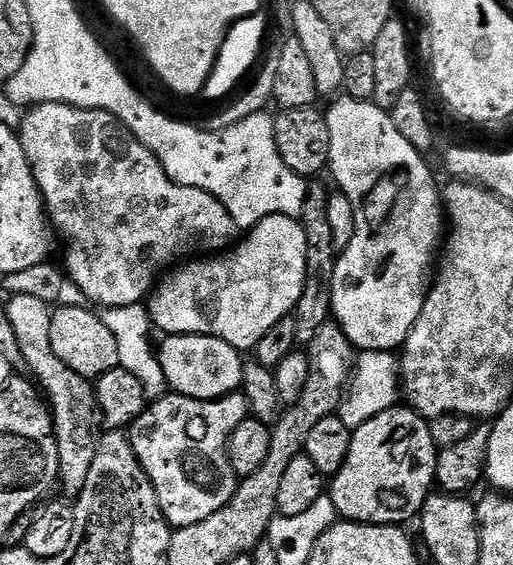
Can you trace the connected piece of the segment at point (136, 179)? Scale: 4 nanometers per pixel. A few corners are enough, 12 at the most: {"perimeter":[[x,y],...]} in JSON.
{"perimeter":[[108,111],[18,134],[97,308],[139,304],[236,222]]}

